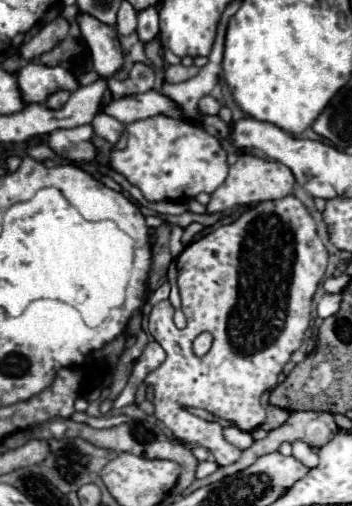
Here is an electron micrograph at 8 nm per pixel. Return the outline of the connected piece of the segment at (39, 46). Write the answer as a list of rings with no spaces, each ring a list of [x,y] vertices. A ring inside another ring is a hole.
[[[58,16],[56,20],[42,26],[42,30],[20,48],[20,54],[26,60],[34,60],[34,58],[42,56],[44,52],[52,50],[60,40],[66,38],[66,34],[68,34],[68,22],[62,16]]]

